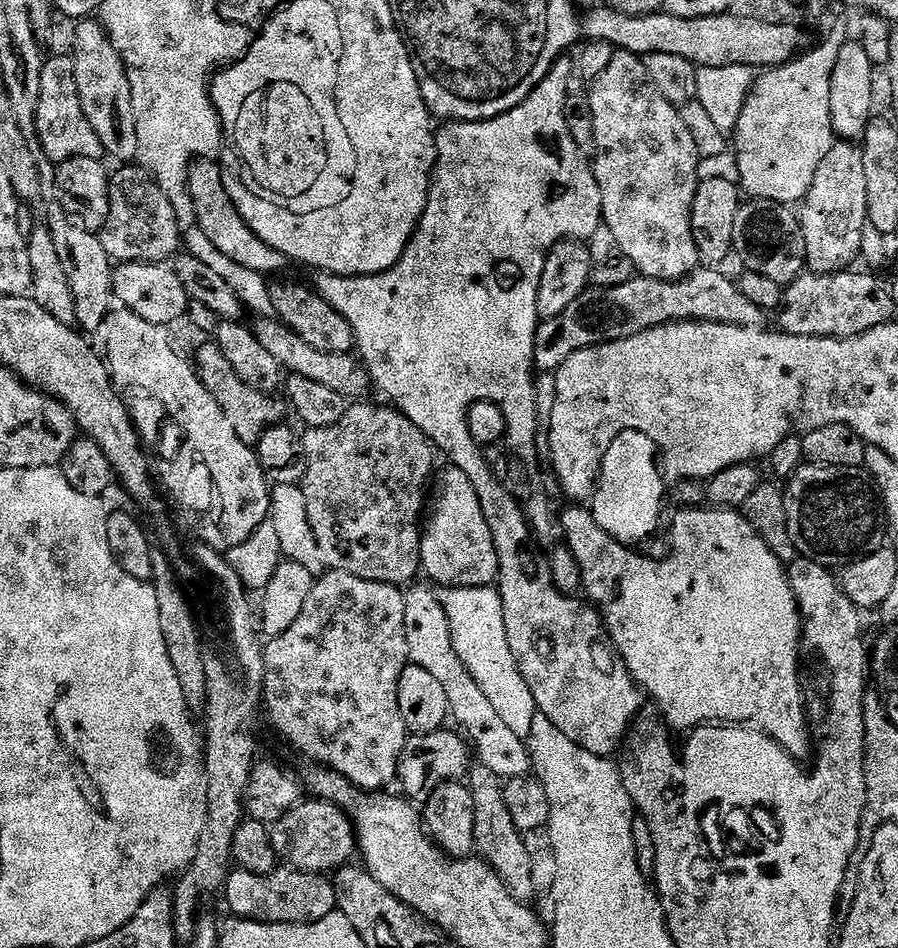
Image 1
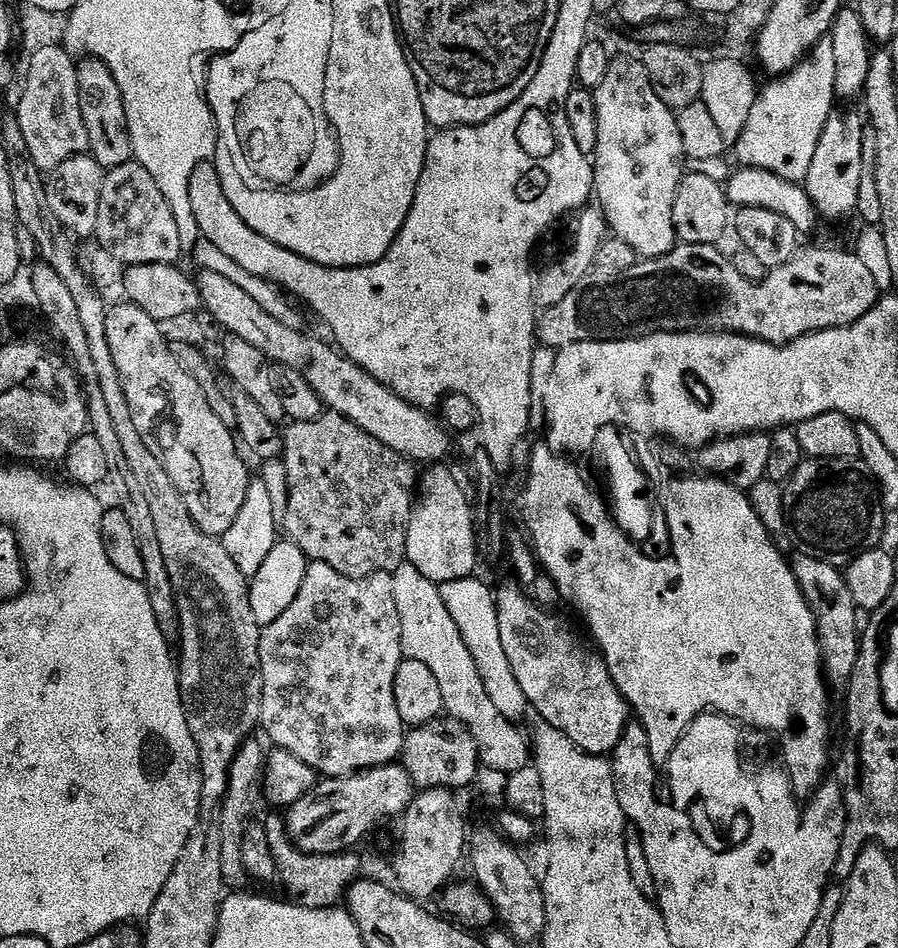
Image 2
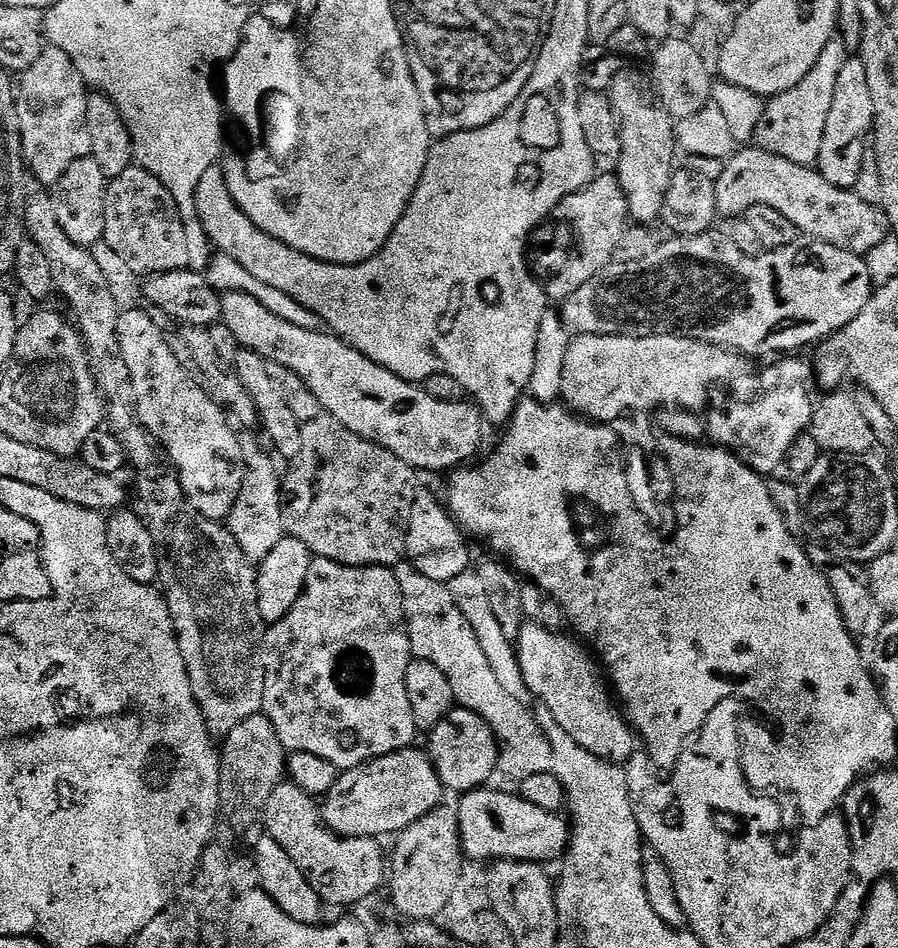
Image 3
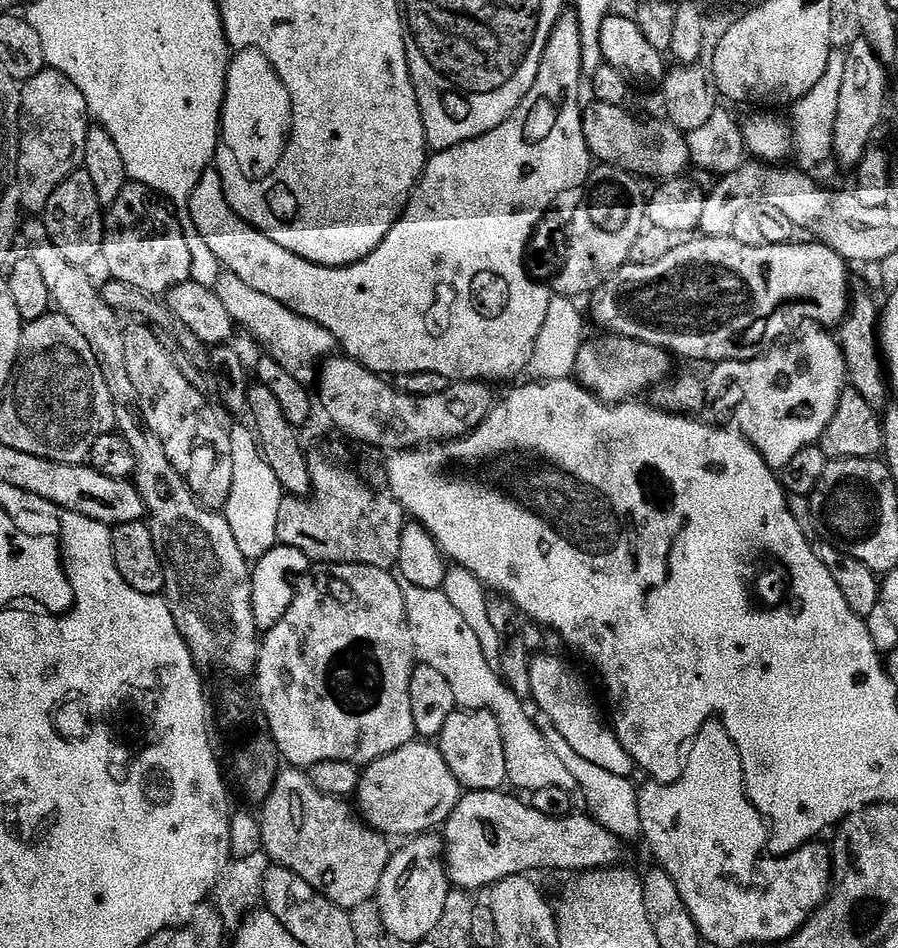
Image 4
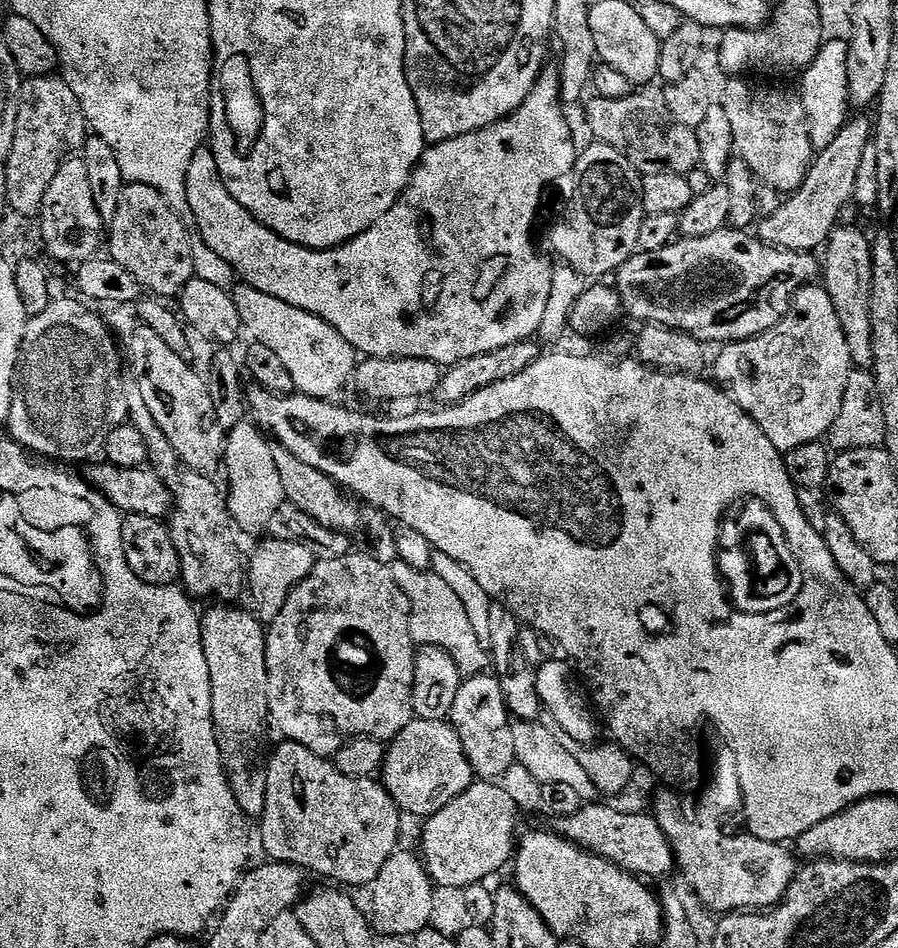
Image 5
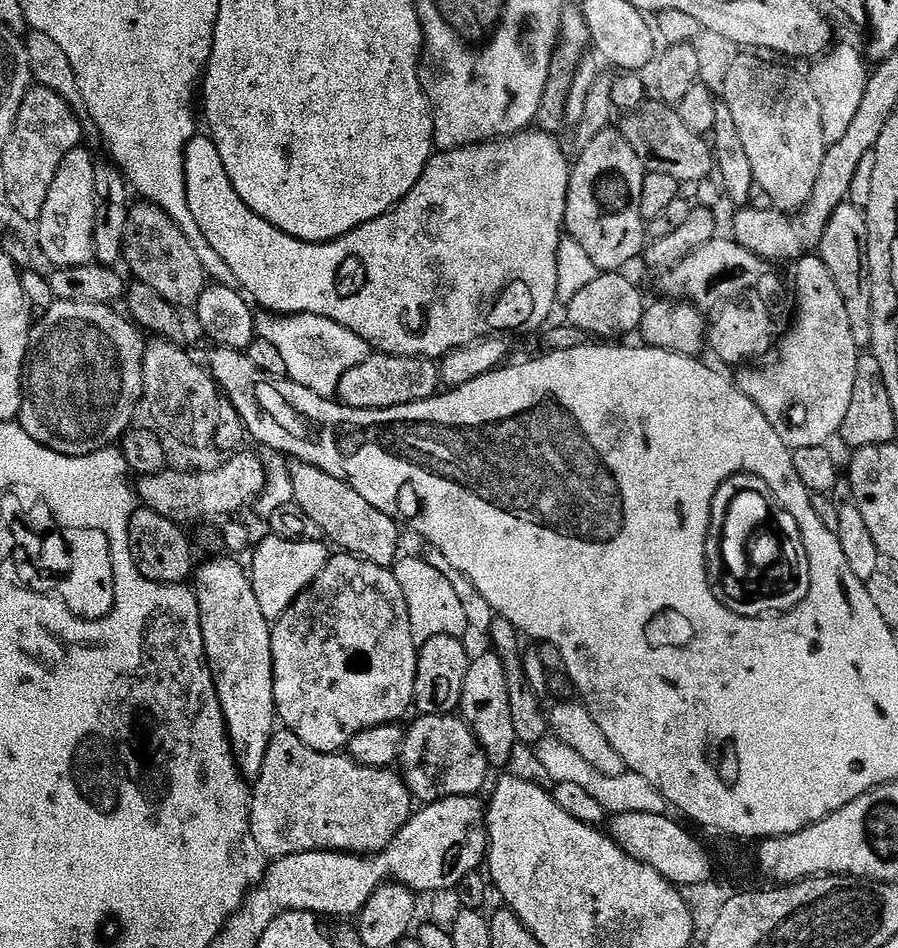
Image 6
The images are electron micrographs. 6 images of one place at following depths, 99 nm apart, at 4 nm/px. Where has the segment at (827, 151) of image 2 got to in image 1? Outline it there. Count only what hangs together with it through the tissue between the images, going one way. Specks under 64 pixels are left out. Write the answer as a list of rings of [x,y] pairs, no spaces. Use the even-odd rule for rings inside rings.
[[[852,142],[833,143],[830,154],[822,158],[818,174],[806,197],[808,209],[802,212],[807,267],[813,272],[842,272],[861,259],[863,231],[870,223],[868,187],[863,147]]]

